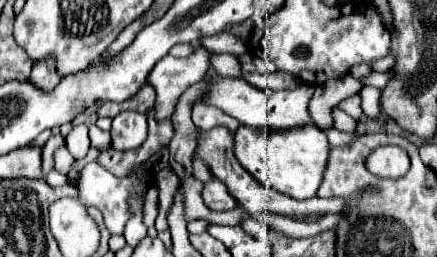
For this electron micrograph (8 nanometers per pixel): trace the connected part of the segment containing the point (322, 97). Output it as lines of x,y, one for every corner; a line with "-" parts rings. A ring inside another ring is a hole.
349,74
343,78
329,79
325,84
317,85
311,102
309,102
309,112
314,123
324,130
332,128
333,107
331,107
332,101
330,100
344,100
357,94
362,87
361,81

